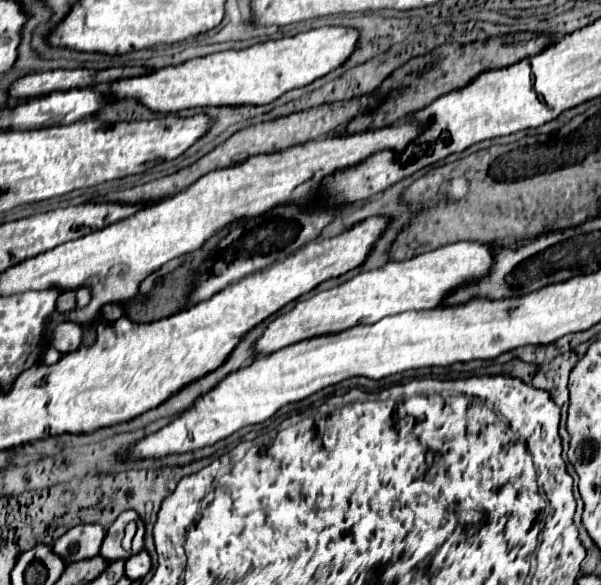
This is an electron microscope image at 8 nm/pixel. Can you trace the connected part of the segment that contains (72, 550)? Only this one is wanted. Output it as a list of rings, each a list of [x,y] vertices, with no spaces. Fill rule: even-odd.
[[[76,525],[64,533],[52,547],[52,551],[64,559],[64,563],[92,559],[100,551],[104,529],[100,525]]]

